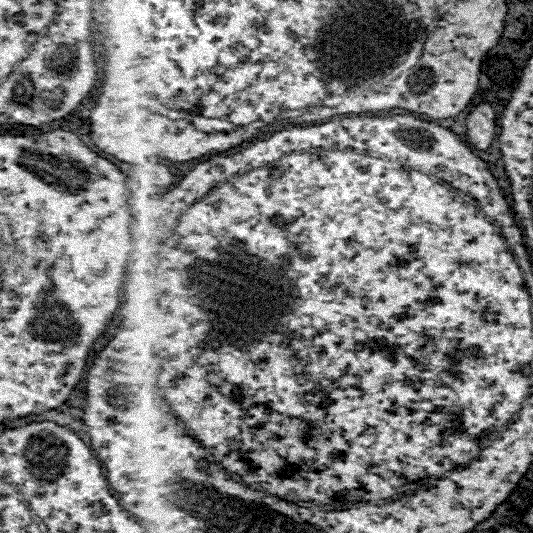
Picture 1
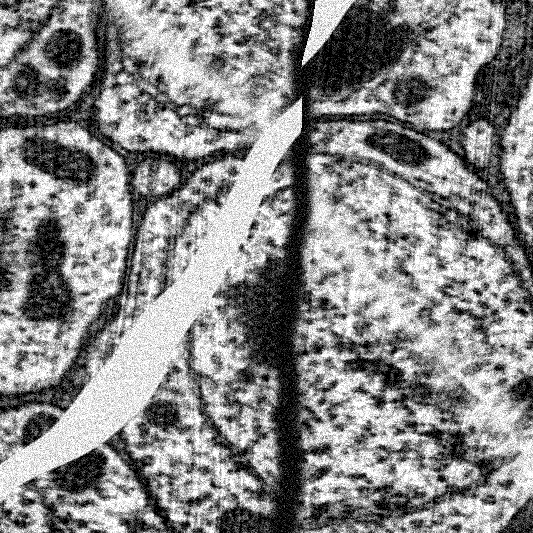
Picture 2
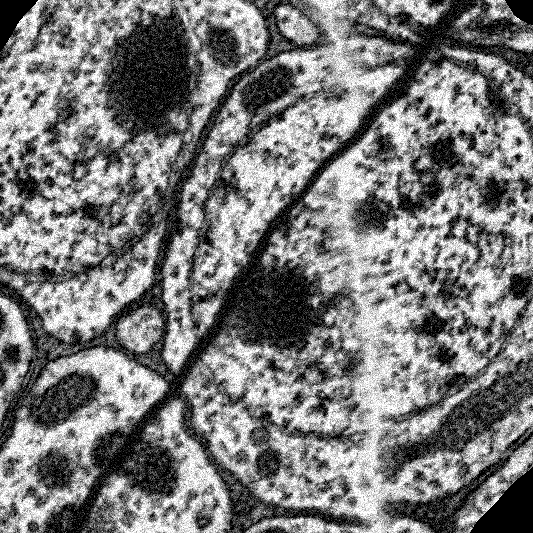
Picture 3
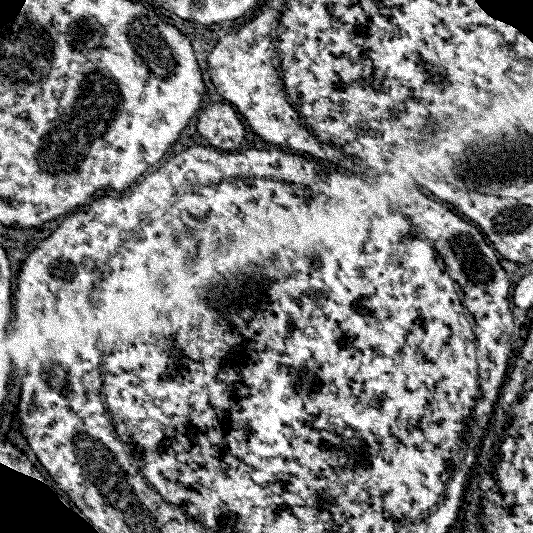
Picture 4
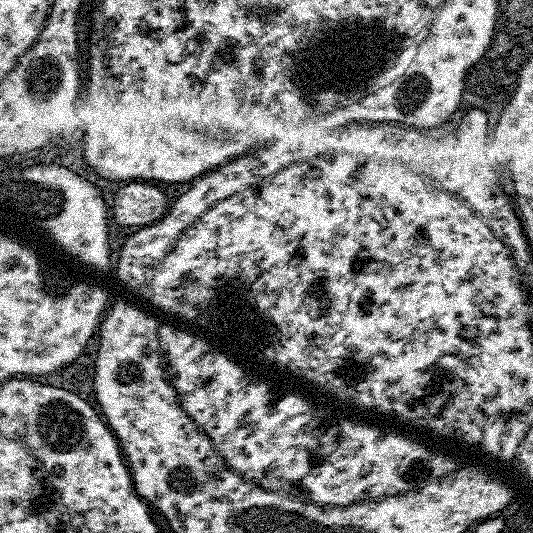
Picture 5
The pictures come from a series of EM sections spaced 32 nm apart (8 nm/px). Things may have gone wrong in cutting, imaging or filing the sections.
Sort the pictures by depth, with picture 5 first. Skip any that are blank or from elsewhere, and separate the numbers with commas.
5, 4, 3, 2, 1

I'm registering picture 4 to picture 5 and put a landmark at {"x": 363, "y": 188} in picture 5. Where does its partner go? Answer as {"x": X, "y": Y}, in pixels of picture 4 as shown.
{"x": 400, "y": 254}

